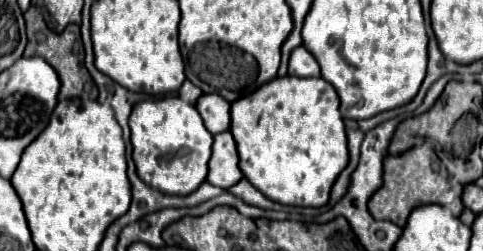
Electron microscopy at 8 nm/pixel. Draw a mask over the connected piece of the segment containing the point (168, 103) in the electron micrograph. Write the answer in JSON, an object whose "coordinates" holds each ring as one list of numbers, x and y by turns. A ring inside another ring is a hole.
{"coordinates":[[179,96,145,100,133,106,129,126,137,174,147,186,169,196,189,196,207,180,213,136,195,106,183,102]]}

